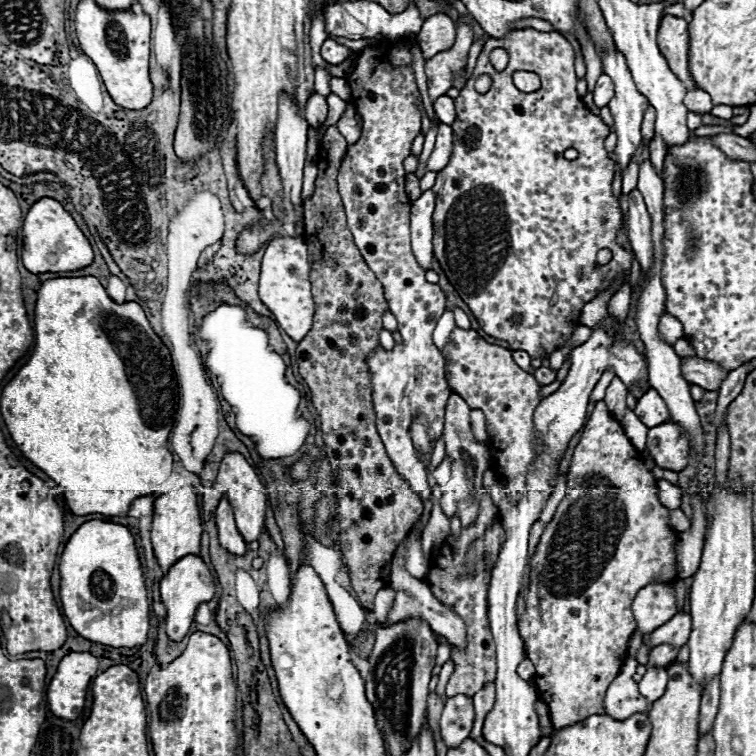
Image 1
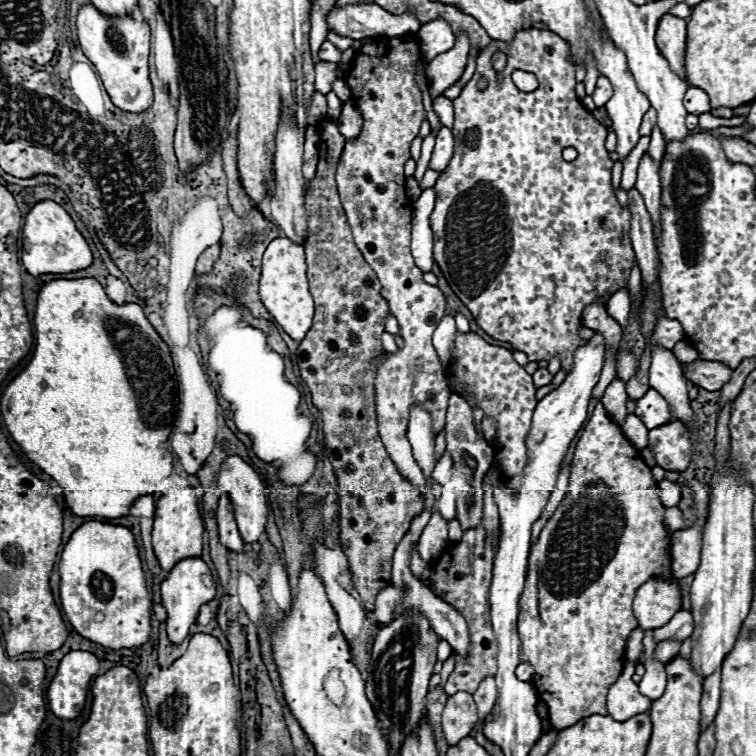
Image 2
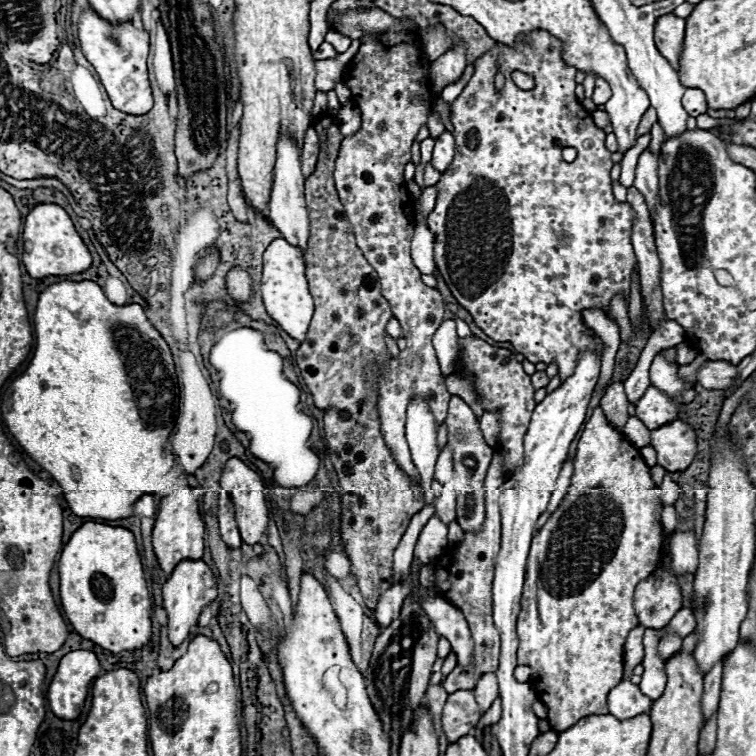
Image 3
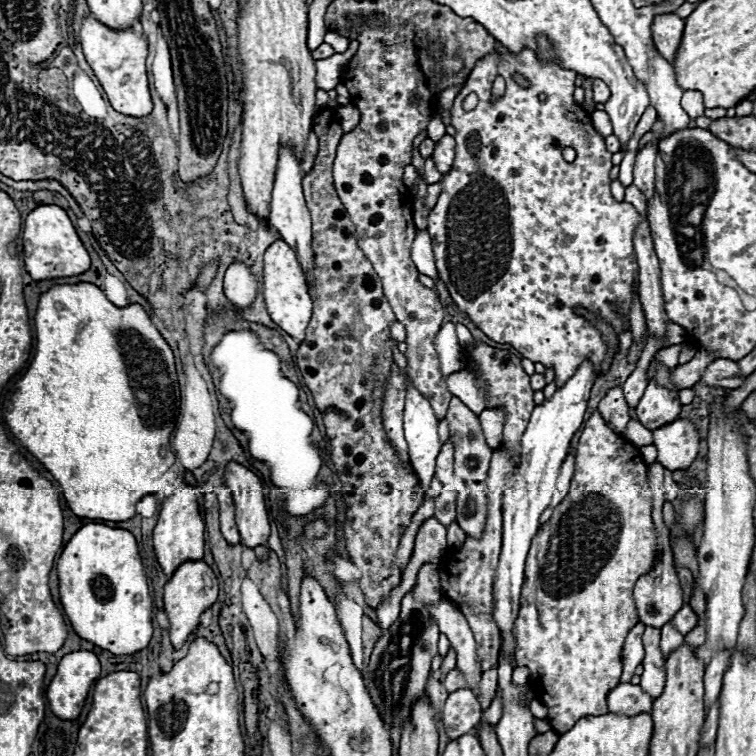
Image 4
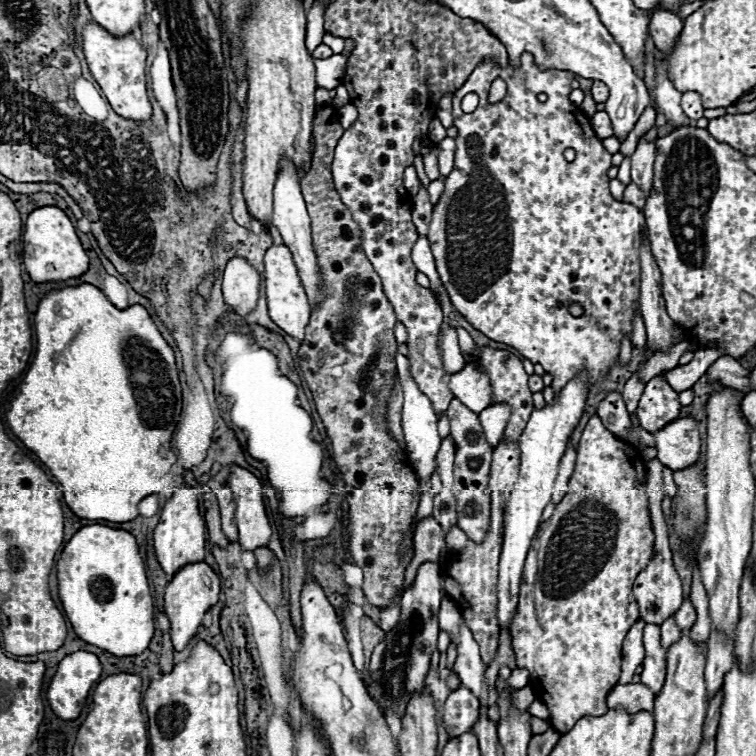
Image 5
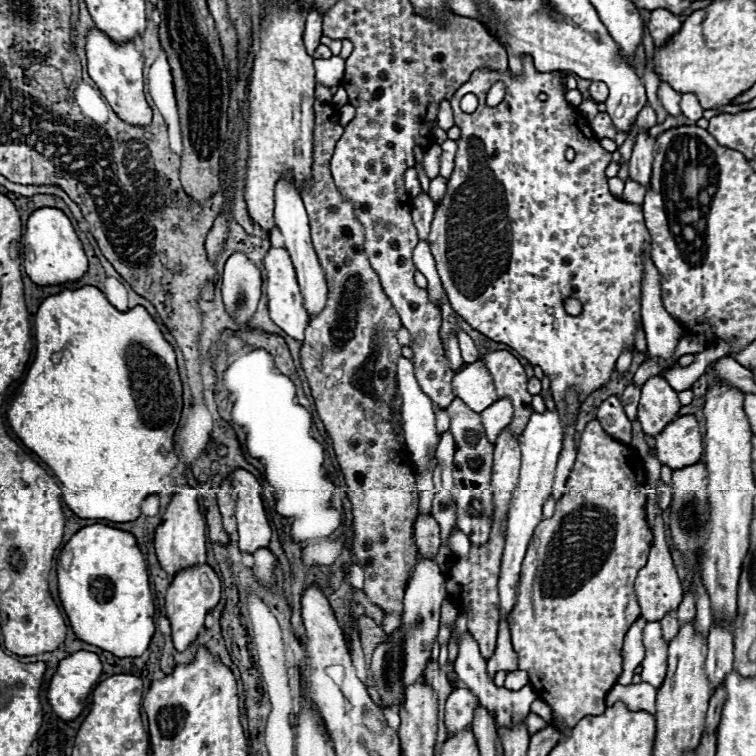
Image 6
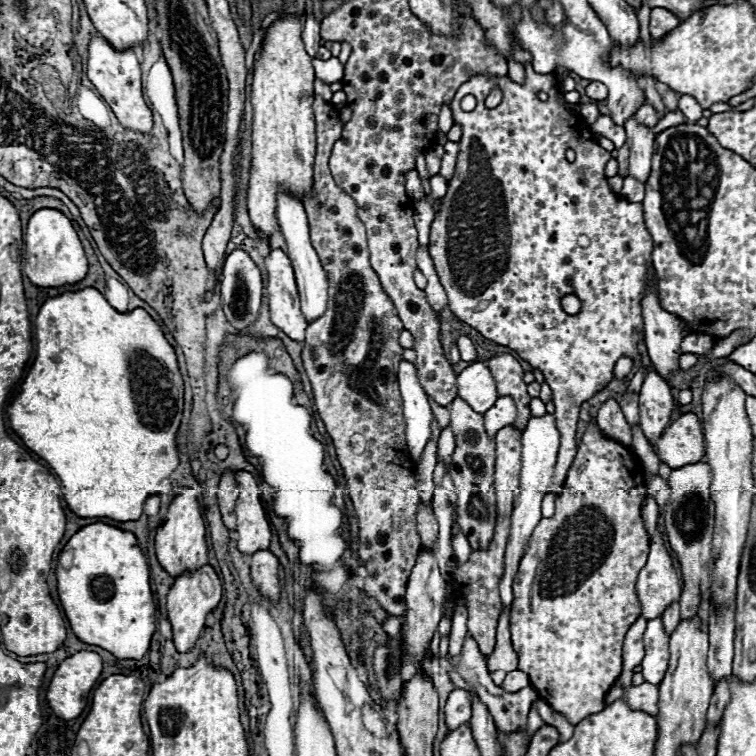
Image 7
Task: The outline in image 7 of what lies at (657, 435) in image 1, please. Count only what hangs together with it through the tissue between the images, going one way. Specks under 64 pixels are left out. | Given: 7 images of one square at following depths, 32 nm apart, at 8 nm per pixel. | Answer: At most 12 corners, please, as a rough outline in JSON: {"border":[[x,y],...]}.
{"border":[[688,412],[670,424],[656,454],[670,468],[700,462],[704,436]]}

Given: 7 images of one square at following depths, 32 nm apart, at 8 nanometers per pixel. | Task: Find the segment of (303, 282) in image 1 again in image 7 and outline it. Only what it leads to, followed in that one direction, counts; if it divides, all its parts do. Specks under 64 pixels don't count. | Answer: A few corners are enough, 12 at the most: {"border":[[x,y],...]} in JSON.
{"border":[[288,254],[266,258],[270,318],[294,342],[308,322]]}

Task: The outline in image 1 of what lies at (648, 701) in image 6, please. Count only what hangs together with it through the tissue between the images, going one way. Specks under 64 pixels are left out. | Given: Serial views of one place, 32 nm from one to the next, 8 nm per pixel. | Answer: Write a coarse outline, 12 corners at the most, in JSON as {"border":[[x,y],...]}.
{"border":[[626,658],[606,690],[606,714],[626,720],[648,710],[632,680],[638,662]]}

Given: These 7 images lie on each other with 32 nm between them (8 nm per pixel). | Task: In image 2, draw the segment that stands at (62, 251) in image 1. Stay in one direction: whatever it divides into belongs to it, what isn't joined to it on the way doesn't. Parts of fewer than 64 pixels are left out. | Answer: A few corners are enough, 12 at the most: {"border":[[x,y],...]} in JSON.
{"border":[[38,202],[24,218],[22,262],[32,276],[92,264],[70,214]]}

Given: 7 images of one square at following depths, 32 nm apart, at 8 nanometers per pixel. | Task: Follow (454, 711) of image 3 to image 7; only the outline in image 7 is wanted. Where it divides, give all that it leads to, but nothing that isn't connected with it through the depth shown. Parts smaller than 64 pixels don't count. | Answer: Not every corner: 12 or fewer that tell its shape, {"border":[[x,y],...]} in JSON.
{"border":[[452,690],[444,714],[448,730],[470,722],[468,690]]}

